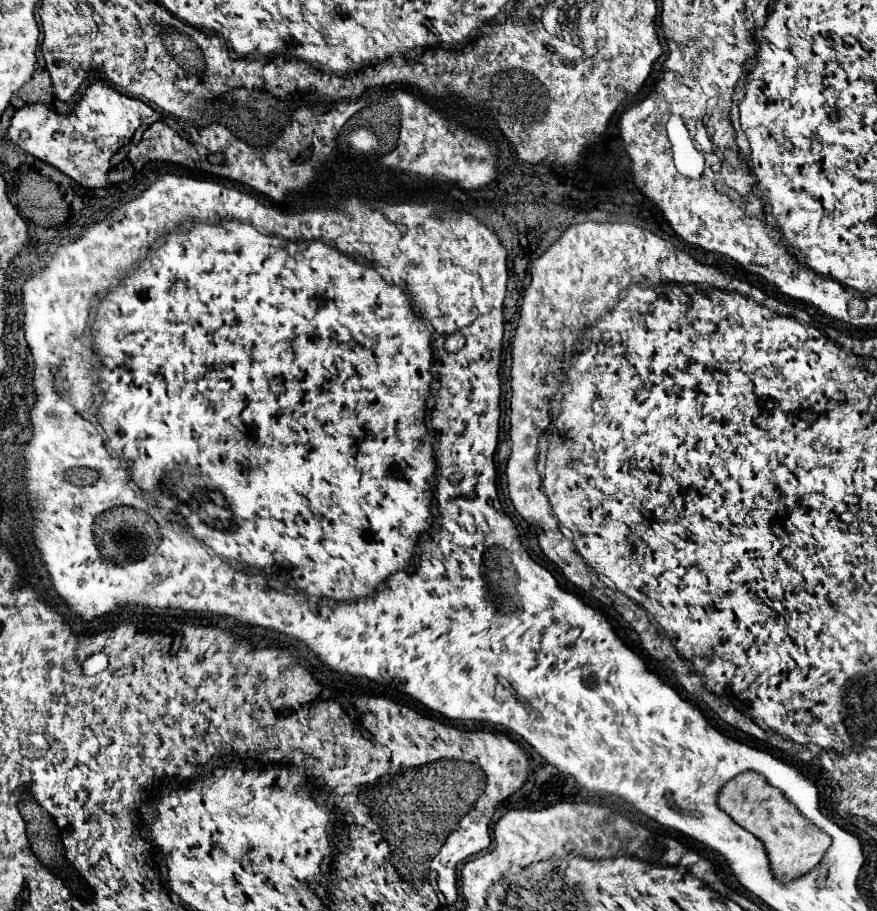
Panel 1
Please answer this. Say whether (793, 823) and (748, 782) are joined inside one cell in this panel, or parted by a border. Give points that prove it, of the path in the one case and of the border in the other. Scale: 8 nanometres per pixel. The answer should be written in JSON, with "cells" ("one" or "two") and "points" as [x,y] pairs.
{"cells":"one","points":[[778,799]]}

